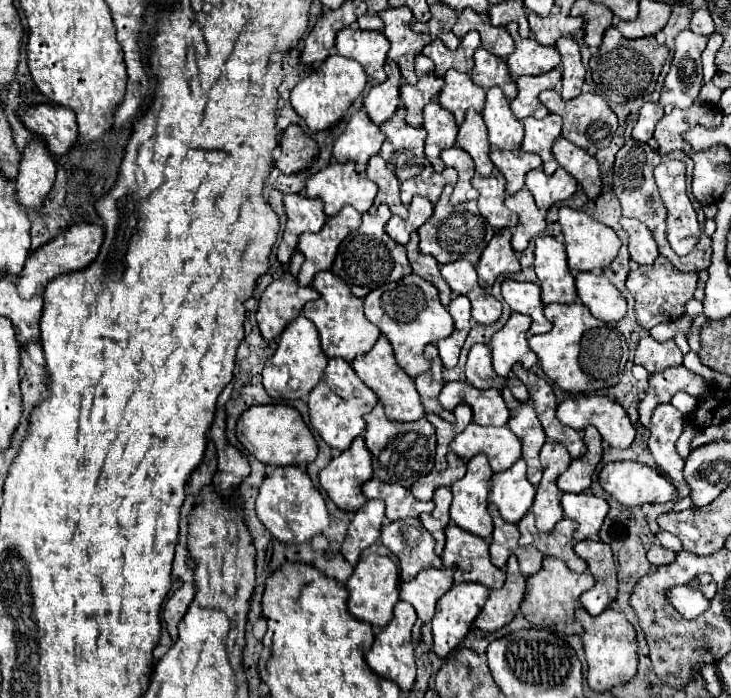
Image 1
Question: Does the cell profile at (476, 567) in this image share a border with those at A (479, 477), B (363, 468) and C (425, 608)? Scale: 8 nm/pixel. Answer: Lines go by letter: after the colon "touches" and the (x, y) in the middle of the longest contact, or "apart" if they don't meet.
A: touches (469, 532)
B: apart
C: touches (453, 572)

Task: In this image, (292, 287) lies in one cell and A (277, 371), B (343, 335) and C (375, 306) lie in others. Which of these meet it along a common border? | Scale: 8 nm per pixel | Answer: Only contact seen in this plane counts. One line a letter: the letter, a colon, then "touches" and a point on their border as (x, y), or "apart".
A: touches (287, 324)
B: touches (311, 300)
C: apart

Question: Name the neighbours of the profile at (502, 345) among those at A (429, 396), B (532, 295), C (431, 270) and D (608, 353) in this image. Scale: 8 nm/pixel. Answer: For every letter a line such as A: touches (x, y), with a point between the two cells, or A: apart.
A: apart
B: touches (525, 315)
C: apart
D: touches (532, 349)

